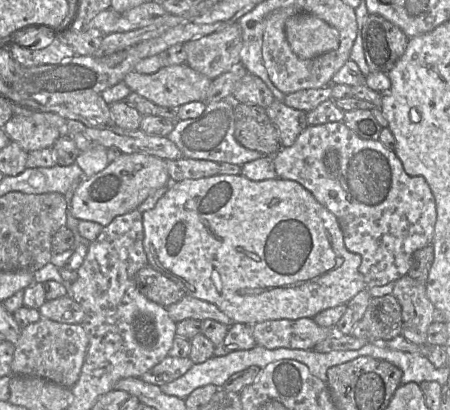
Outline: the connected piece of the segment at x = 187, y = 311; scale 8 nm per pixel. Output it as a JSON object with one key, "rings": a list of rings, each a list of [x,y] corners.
{"rings":[[[185,295],[181,300],[168,306],[166,309],[169,317],[175,323],[188,318],[200,321],[211,319],[220,322],[227,327],[230,327],[234,323],[232,319],[216,305],[190,295]]]}

